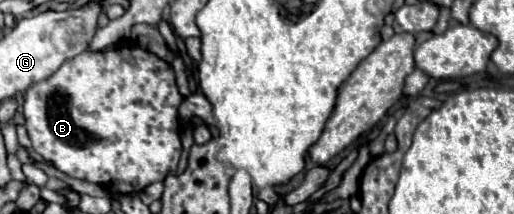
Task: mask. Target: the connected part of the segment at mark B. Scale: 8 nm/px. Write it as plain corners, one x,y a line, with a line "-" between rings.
129,41
129,45
117,45
107,51
85,49
77,57
67,59
53,75
29,87
23,103
25,129
35,153
65,175
103,185
111,193
131,195
177,171
181,157
177,109
181,101
171,65

